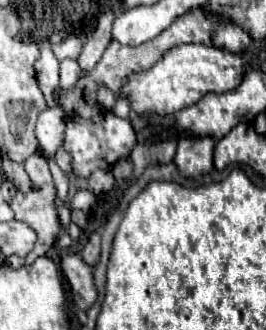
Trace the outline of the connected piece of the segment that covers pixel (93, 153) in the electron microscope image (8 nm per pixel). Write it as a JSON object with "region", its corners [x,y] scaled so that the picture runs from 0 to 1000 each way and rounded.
{"region":[[[372,339],[350,358],[259,358],[244,394],[244,455],[274,479],[274,527],[335,539],[357,515],[410,515],[447,479],[485,479],[515,442],[515,400],[477,358],[447,358],[425,339]]]}

